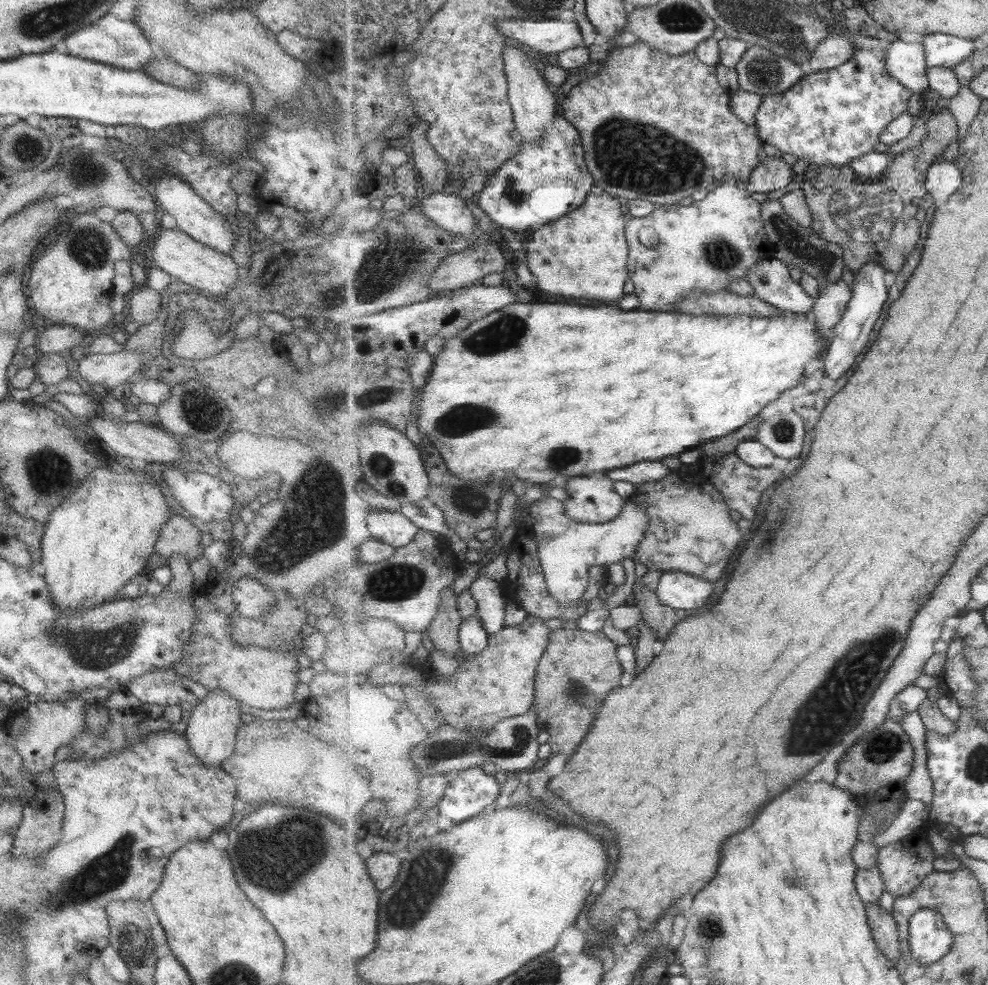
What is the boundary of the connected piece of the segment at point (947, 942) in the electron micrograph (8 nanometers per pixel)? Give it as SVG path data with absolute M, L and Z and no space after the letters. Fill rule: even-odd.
M929 909L913 915L908 930L910 954L923 964L939 962L949 954L954 944L954 934L941 912Z

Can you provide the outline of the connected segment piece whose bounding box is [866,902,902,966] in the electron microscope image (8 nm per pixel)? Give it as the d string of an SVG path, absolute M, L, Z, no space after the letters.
M866 903L868 920L878 947L897 966L901 957L900 930L896 918L879 903Z

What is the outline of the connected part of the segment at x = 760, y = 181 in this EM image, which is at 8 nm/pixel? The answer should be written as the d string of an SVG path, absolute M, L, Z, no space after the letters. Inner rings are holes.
M767 156L761 164L753 171L747 190L767 194L779 188L785 188L793 182L793 168L781 158Z

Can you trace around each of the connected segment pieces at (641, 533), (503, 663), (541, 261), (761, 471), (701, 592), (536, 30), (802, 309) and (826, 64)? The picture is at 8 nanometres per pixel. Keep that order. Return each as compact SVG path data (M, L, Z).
M548 495L531 503L528 507L527 518L523 519L521 526L517 527L518 534L524 534L529 541L534 541L539 550L540 561L546 577L547 592L555 597L555 600L566 608L574 608L575 603L581 601L585 594L586 582L589 579L589 570L593 566L609 565L623 560L625 557L635 556L639 543L643 541L647 527L649 527L649 514L645 512L645 506L637 502L635 498L626 501L624 509L616 519L603 524L582 523L567 516L565 502L559 501Z
M532 616L525 619L525 622L519 626L506 626L501 632L490 636L489 646L484 652L475 655L463 653L455 672L441 680L439 680L437 672L434 672L429 667L429 663L425 661L419 666L423 672L418 672L422 675L421 678L425 678L425 686L421 688L421 692L425 692L429 698L433 698L433 706L437 706L437 710L446 724L457 728L457 730L463 730L463 732L473 729L491 730L503 718L527 714L534 706L537 670L549 646L549 632L551 629L547 628L544 619Z
M589 192L587 200L585 200L585 204L583 204L581 208L577 208L577 210L574 210L563 218L559 218L559 220L551 221L535 228L532 234L532 239L527 244L528 258L526 262L528 263L531 272L539 278L539 280L537 280L537 282L539 282L539 288L541 288L543 292L547 292L547 294L553 294L553 296L563 296L563 298L575 298L575 300L577 300L577 298L579 298L579 300L601 300L601 302L617 302L617 300L621 300L621 298L626 295L625 292L623 292L625 282L629 280L628 262L630 257L630 246L626 234L629 219L630 217L628 215L621 213L621 203L619 203L617 197L604 192L596 196L595 194Z
M731 453L711 462L711 458L705 458L703 471L716 490L723 494L728 506L742 515L742 518L752 521L755 518L755 510L761 504L761 494L765 490L773 490L780 483L781 472L772 467L751 467L745 463L739 455Z
M683 571L662 573L656 586L661 602L678 610L696 610L707 604L713 594L713 581Z
M505 19L497 23L499 32L515 38L535 51L545 54L564 53L585 45L585 38L577 20L571 22L553 20Z
M774 255L759 259L746 279L761 300L773 304L782 314L806 314L815 308L816 298L809 296L801 283L791 278L787 263Z
M833 34L817 46L808 67L814 72L831 70L837 66L843 66L847 60L853 58L853 54L855 54L853 41L845 35Z

